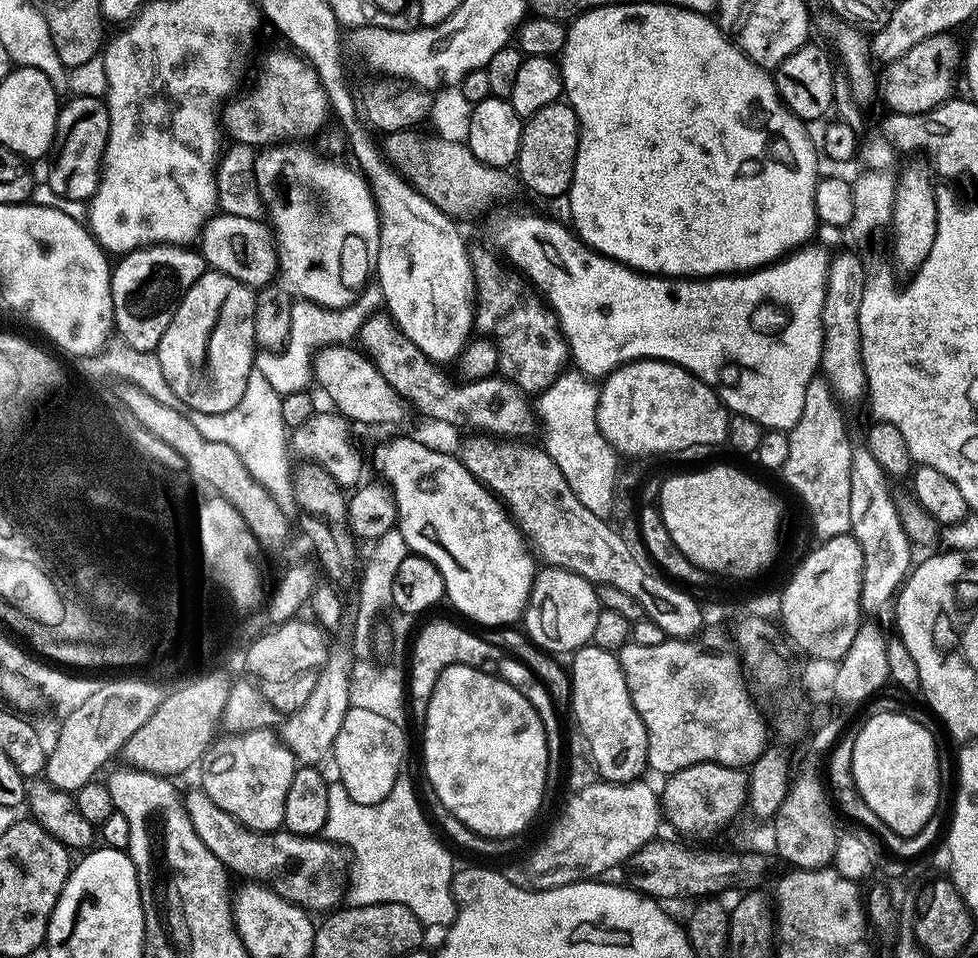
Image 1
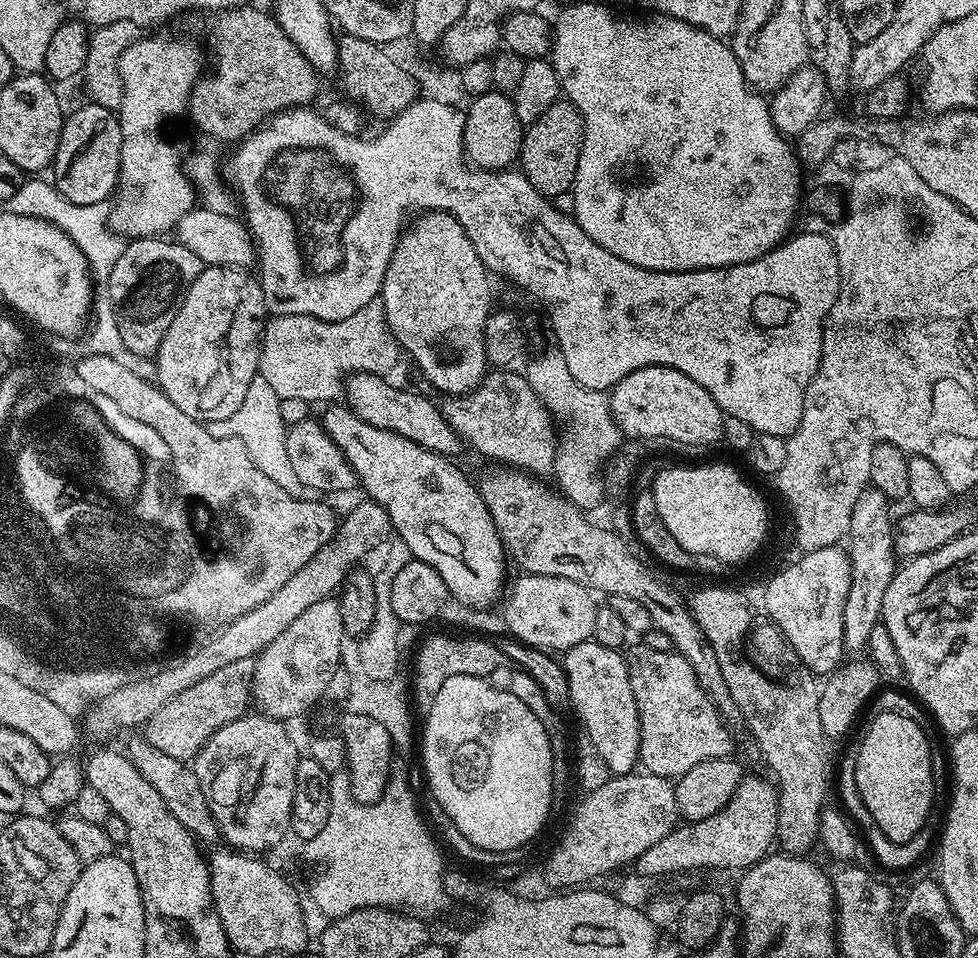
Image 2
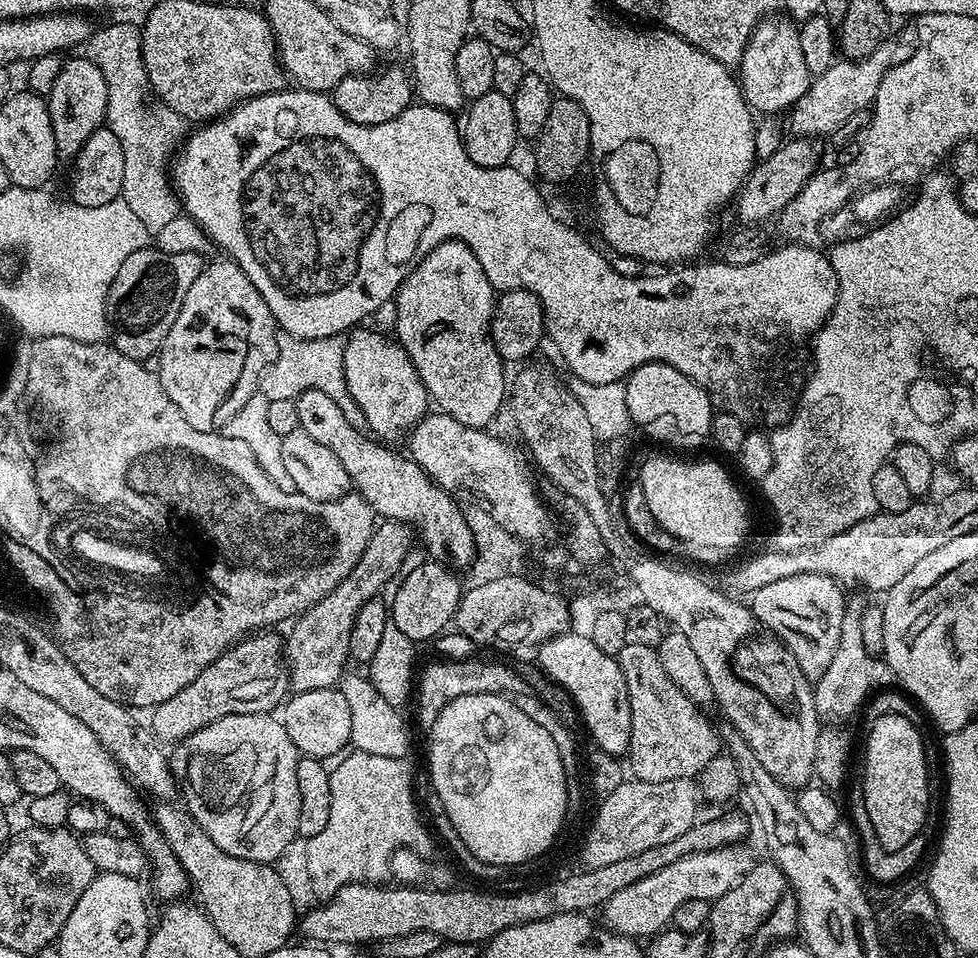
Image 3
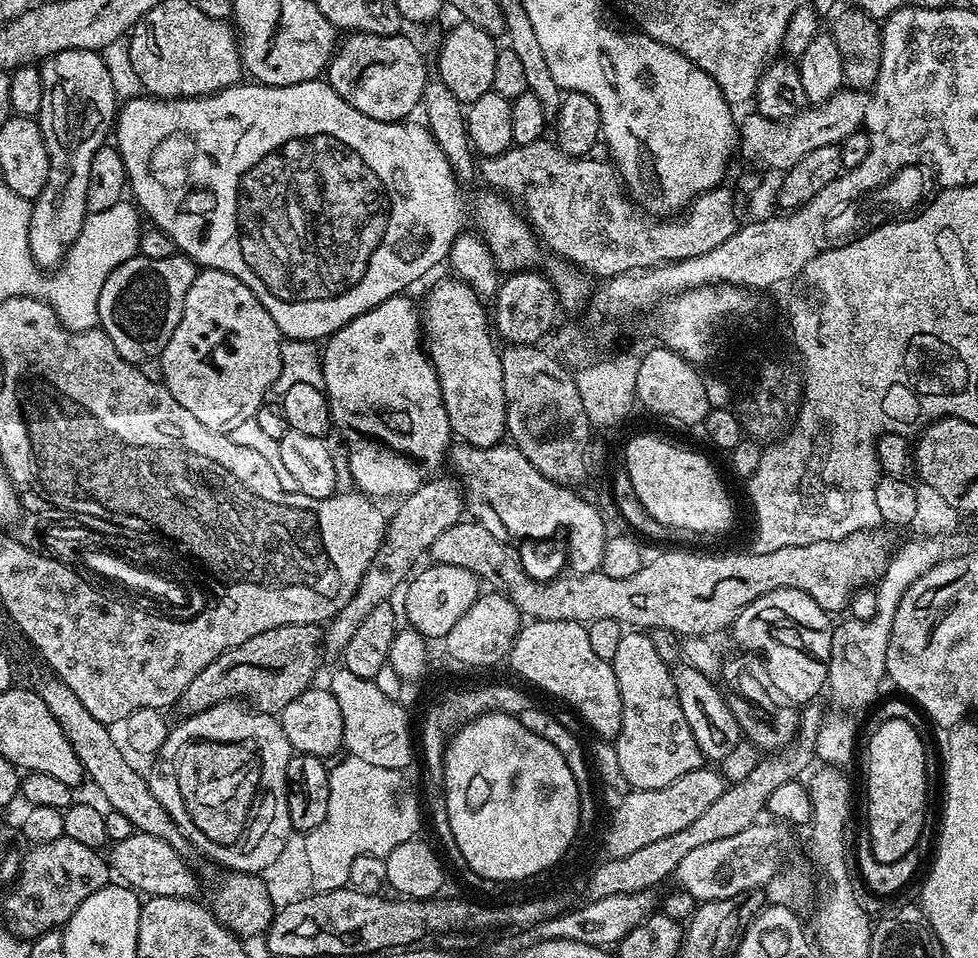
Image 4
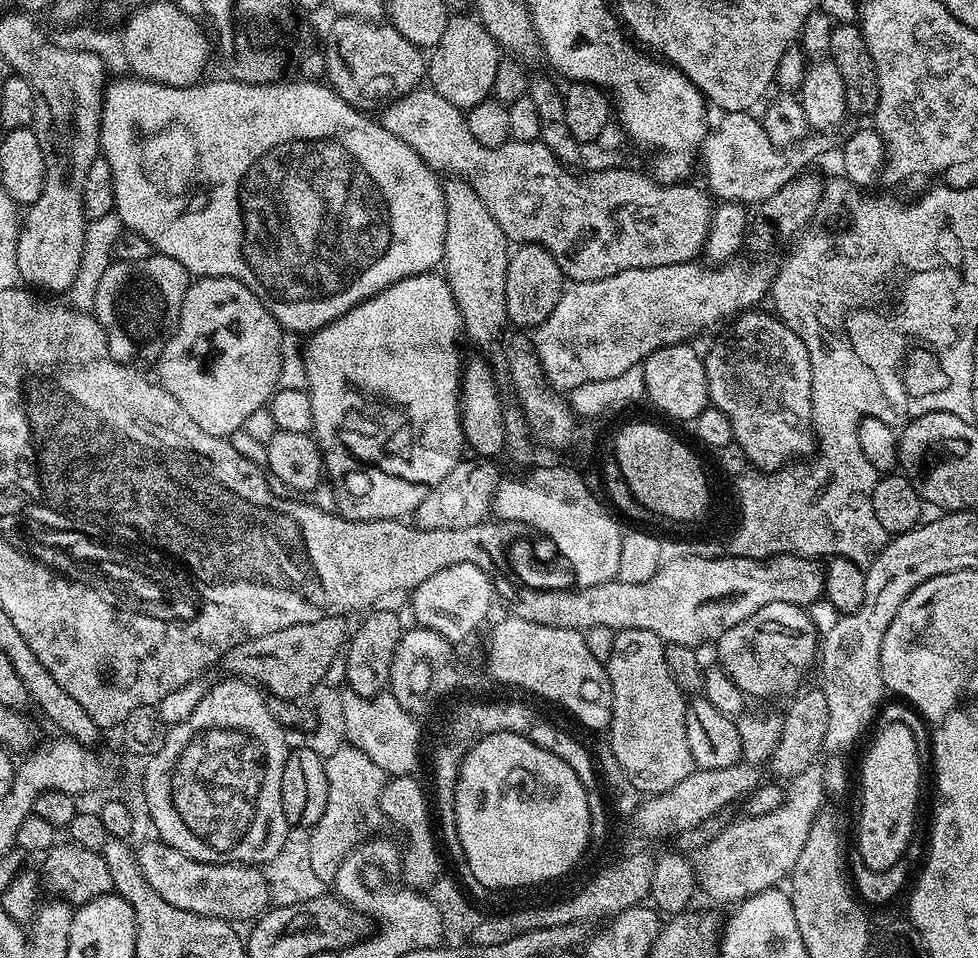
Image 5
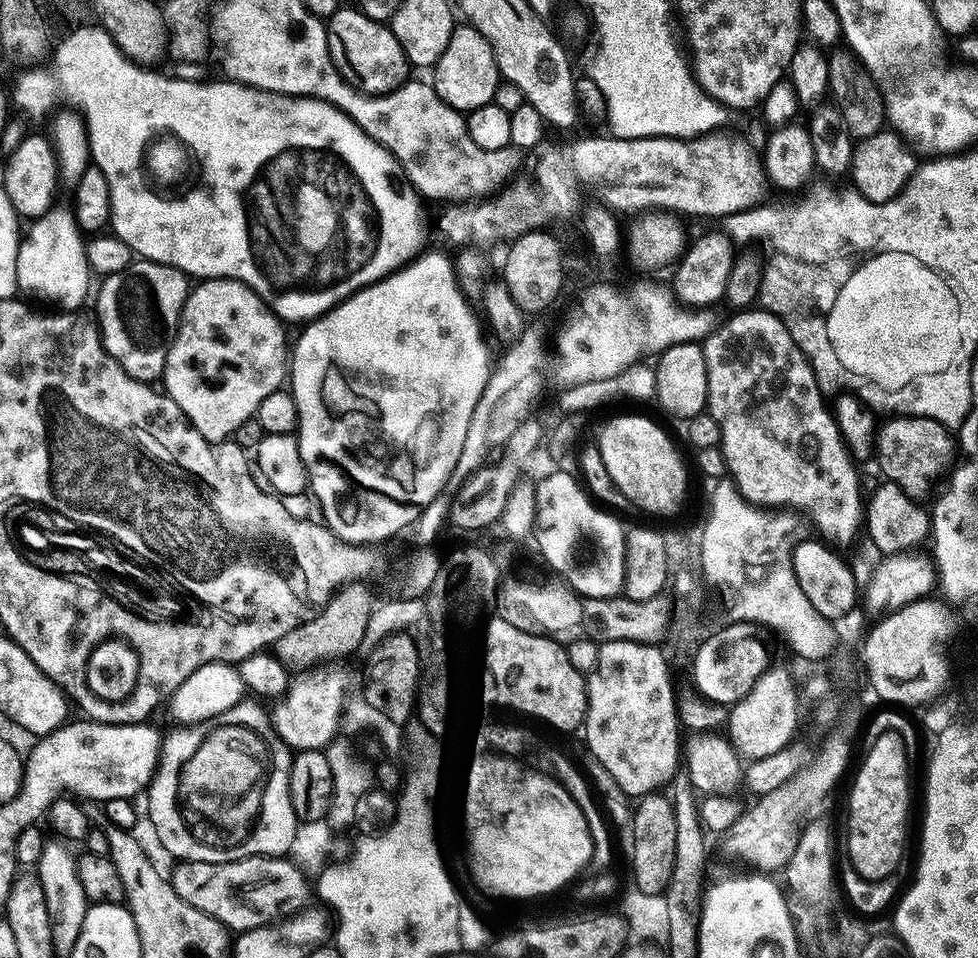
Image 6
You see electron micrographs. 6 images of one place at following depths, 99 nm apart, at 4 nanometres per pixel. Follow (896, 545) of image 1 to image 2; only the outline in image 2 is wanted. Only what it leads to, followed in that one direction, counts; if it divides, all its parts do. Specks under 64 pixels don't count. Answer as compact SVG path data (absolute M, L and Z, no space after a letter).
M873 488L865 489L851 512L846 537L846 551L851 562L850 592L843 610L843 640L847 651L867 647L870 631L883 617L886 590L898 570L894 550L892 518L888 514L889 501Z

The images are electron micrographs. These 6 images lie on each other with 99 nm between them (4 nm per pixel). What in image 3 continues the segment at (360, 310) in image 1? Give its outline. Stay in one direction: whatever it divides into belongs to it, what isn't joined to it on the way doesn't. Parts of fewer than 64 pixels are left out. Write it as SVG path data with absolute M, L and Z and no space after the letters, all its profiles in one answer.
M288 333L276 337L276 357L267 365L260 376L259 391L270 401L296 399L308 389L321 390L338 403L350 426L365 431L368 423L358 404L350 398L345 382L344 343L339 337L327 336L324 339L302 340Z

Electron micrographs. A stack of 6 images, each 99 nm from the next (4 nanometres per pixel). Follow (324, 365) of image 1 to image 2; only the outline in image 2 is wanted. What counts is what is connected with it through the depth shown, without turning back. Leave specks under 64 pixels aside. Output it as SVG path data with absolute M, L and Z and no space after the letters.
M358 370L351 373L347 379L346 402L352 412L363 421L379 428L390 429L428 451L443 456L450 455L456 444L458 445L456 433L449 427L443 411L414 391L410 388L407 390L393 388L387 385L382 377L372 372Z

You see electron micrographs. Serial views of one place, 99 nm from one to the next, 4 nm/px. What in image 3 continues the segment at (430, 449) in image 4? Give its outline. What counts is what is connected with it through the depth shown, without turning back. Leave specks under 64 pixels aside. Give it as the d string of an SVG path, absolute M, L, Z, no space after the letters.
M368 326L357 327L343 341L346 386L350 398L365 414L368 428L380 438L396 436L400 428L411 430L420 423L429 411L430 397L418 370L400 343L392 338L387 340L382 333L371 332L364 327Z

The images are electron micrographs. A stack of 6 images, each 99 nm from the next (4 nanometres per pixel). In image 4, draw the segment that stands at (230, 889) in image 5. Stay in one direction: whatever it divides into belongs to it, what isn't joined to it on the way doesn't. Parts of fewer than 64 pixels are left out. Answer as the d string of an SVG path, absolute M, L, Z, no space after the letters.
M133 830L130 838L122 838L111 845L110 868L127 887L149 896L173 896L179 900L195 897L196 876L185 857L162 838Z

